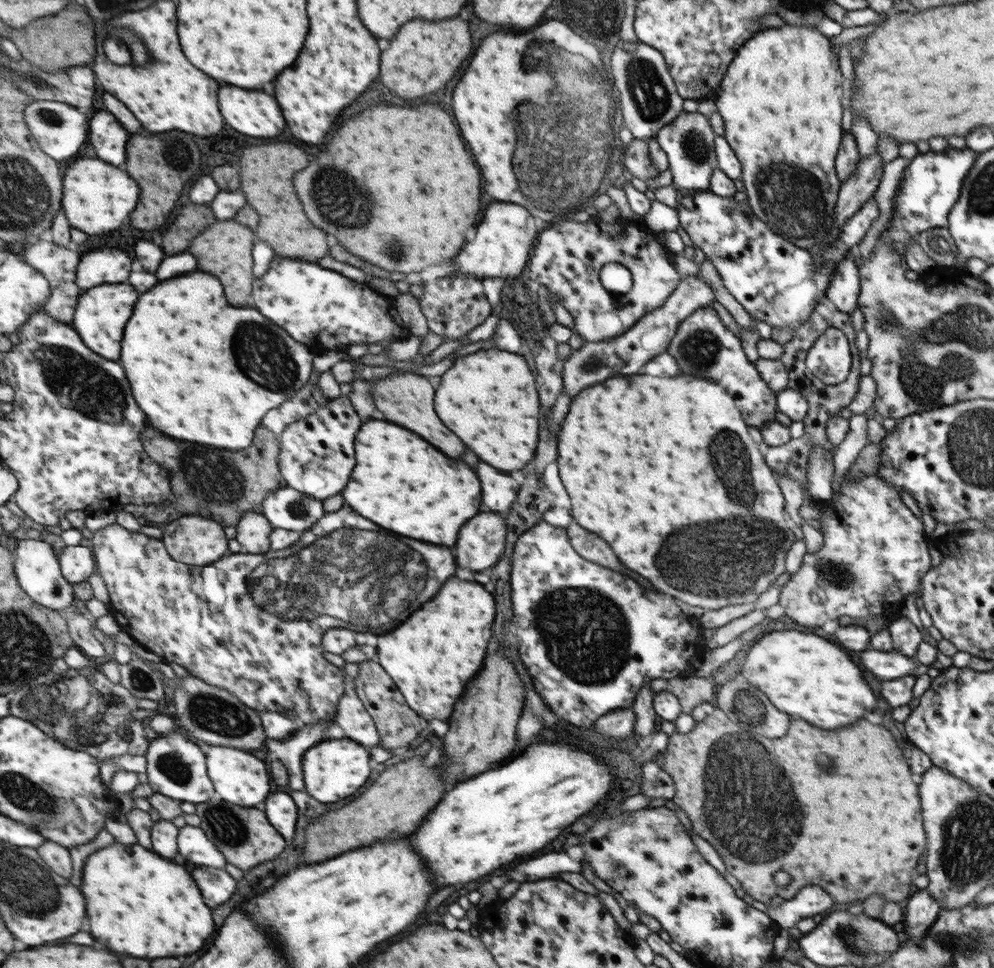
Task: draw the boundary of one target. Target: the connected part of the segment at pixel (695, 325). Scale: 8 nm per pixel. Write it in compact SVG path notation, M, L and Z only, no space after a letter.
M711 306L696 308L677 325L673 338L669 340L667 354L675 360L679 372L708 378L725 389L736 401L744 422L749 426L759 429L774 421L776 393L761 378L757 368L747 362L739 340L725 330Z

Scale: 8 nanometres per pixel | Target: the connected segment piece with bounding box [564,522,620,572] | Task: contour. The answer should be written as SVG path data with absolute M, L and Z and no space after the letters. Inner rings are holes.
M569 524L564 528L568 535L568 540L576 552L585 560L593 561L595 564L603 565L620 572L620 562L613 556L613 552L609 550L609 546L595 534L581 530L577 524Z

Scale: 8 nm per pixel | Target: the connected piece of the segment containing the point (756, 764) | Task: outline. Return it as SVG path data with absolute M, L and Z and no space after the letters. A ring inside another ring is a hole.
M716 710L713 715L706 716L701 722L695 723L695 726L687 733L673 733L669 736L667 747L662 752L663 765L659 767L672 778L674 782L673 802L687 815L692 830L705 840L709 840L709 838L719 840L719 844L723 848L714 848L714 850L720 856L726 872L736 878L744 892L750 894L753 901L763 903L768 902L772 896L780 896L783 900L789 900L808 884L816 884L839 903L863 901L871 894L879 894L885 902L903 903L903 898L909 896L909 872L917 866L917 858L923 854L925 832L921 828L921 812L919 812L921 806L919 806L917 786L913 784L913 780L909 776L909 768L907 768L905 758L903 758L901 750L897 748L893 736L889 736L889 732L883 726L869 724L867 720L857 720L853 726L849 724L849 728L837 728L837 730L821 730L821 728L815 728L815 726L803 722L803 720L793 720L789 724L787 734L779 740L767 740L761 736L753 738L749 734L751 734L749 730L730 722L726 718L725 712ZM693 790L695 790L695 798L701 796L699 790L703 790L701 812L691 812ZM777 870L783 870L793 878L785 888L775 886L771 880L771 874Z

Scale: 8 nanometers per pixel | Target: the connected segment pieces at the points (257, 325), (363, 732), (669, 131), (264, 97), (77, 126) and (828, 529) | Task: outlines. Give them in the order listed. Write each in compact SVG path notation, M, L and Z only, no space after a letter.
M199 270L165 280L145 292L137 302L137 312L129 322L129 328L125 330L125 352L121 364L125 364L125 370L129 372L133 392L137 392L137 402L149 412L149 422L155 428L181 440L225 450L241 450L253 444L255 430L263 416L269 410L279 408L309 382L315 351L294 340L283 327L254 306L233 308L225 298L223 286L217 276Z
M347 678L346 692L340 700L335 720L349 740L365 746L378 746L380 734L357 698L353 684L354 680Z
M681 111L671 122L662 126L654 137L660 149L666 154L672 183L679 193L707 191L712 171L719 168L715 153L715 136L709 118L698 111Z
M221 88L221 112L235 130L255 138L279 136L287 126L277 98L265 92Z
M53 100L33 101L25 110L25 120L31 132L49 156L55 160L69 160L77 156L89 138L89 118L76 106Z
M849 472L843 474L841 494L832 495L829 500L816 500L821 506L823 515L819 520L823 546L815 553L805 553L799 569L790 575L790 579L780 588L778 604L784 615L793 622L819 628L827 620L835 620L839 616L849 616L854 623L862 623L869 615L882 615L883 606L901 602L909 592L917 588L917 580L929 568L929 552L923 536L921 522L907 510L899 494L892 484L883 481L879 475L864 476L861 480L850 480Z

